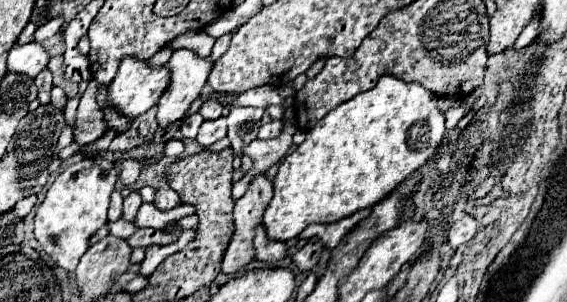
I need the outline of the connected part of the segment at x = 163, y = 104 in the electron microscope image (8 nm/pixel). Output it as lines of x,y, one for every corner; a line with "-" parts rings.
176,49
172,53
170,61
164,65
170,71
170,85
156,105
160,127
168,127
184,117
186,109
202,93
212,65
210,57
200,57
192,49

